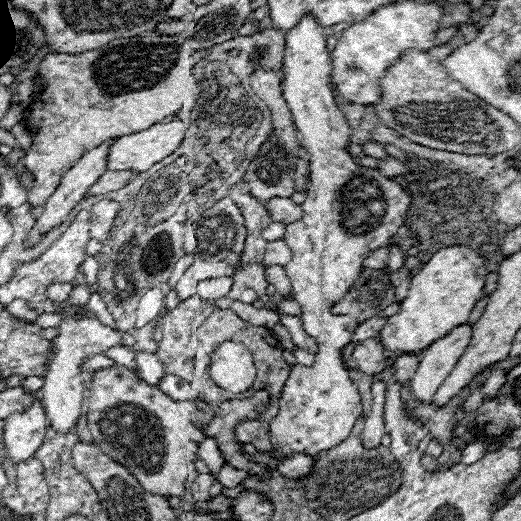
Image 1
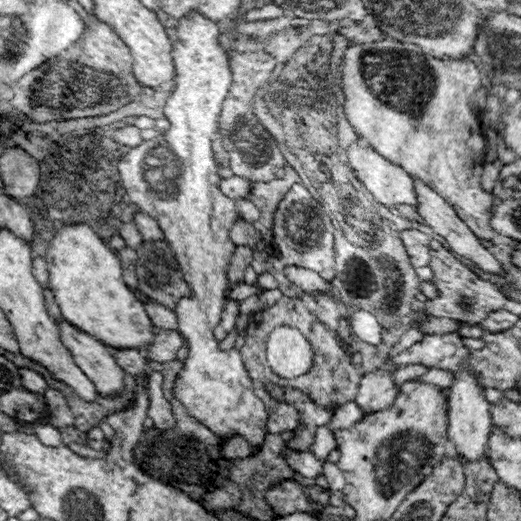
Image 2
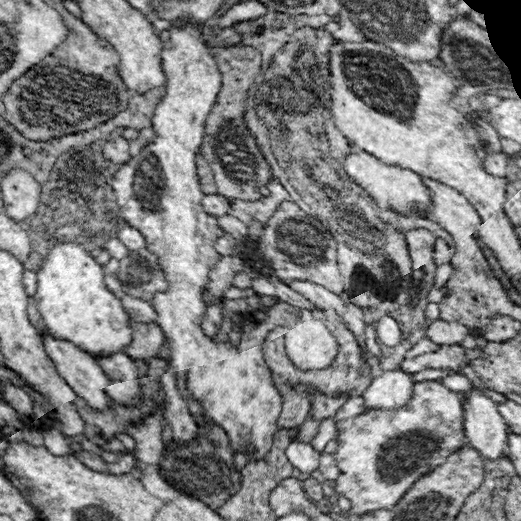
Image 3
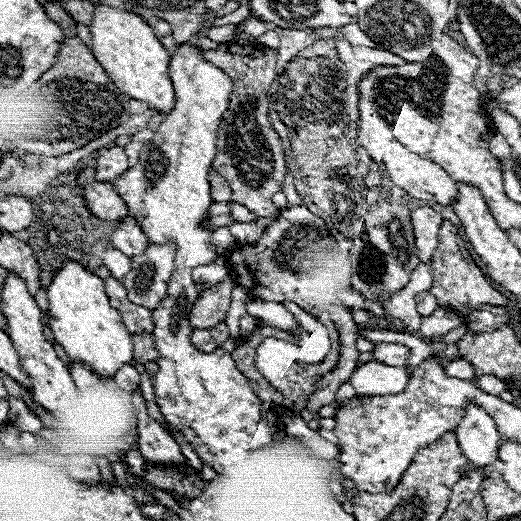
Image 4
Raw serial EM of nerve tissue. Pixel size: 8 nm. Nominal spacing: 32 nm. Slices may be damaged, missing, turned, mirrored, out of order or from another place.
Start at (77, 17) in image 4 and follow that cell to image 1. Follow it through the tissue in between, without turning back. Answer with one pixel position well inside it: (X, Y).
(455, 14)

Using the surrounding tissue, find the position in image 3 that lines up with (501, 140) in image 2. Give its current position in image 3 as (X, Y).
(497, 131)

